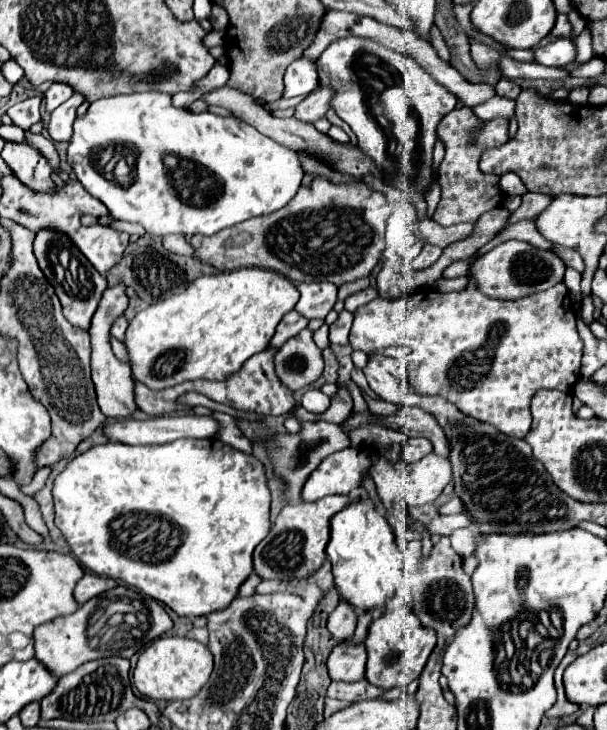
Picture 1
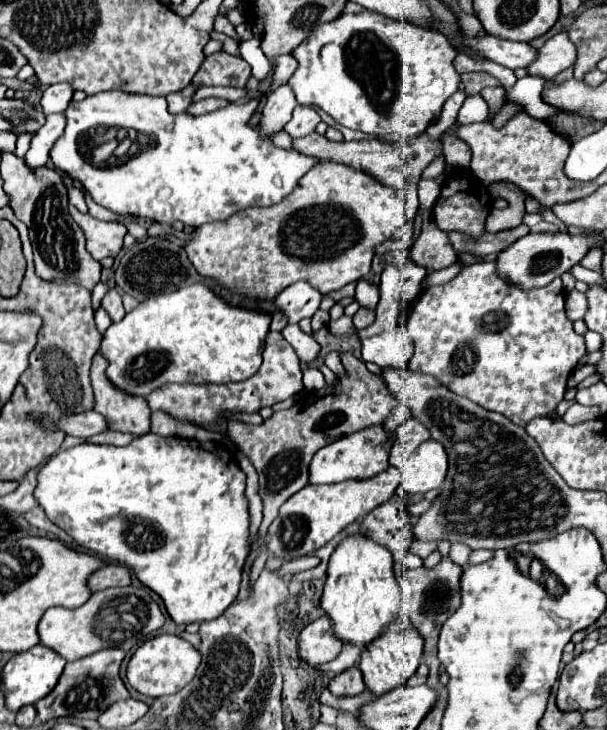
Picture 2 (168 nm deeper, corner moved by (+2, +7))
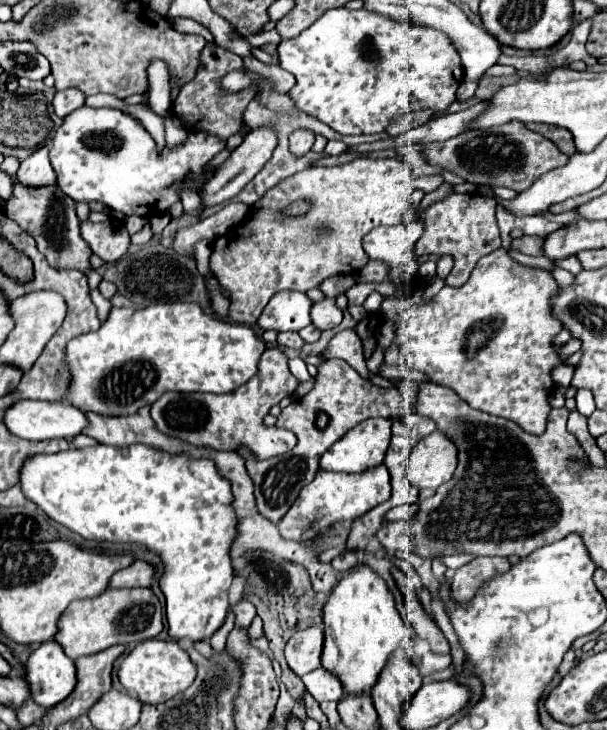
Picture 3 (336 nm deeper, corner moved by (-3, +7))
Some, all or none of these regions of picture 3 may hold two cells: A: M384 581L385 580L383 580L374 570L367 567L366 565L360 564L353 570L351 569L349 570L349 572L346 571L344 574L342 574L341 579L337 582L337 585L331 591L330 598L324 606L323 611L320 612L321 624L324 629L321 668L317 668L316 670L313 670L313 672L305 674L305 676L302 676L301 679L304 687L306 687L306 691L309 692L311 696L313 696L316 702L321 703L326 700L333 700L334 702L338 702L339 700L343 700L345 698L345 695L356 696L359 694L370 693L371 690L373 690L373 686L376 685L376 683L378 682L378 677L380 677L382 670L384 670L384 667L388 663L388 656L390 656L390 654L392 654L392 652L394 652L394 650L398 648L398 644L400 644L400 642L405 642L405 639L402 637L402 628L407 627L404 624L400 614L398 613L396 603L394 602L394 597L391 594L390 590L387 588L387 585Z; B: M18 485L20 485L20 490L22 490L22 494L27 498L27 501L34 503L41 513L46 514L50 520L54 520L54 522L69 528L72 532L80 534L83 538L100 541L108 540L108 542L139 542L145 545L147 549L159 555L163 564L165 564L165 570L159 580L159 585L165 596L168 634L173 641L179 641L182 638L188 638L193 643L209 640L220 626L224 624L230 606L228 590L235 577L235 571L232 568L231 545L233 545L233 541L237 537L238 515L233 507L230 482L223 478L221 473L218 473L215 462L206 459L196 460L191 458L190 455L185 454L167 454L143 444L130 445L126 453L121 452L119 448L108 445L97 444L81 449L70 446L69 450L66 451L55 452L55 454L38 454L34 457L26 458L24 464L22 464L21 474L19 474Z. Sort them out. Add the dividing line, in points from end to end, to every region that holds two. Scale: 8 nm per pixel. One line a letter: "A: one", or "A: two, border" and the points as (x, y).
A: two, border (321, 668), (323, 667), (329, 671), (339, 681), (345, 694)
B: one

